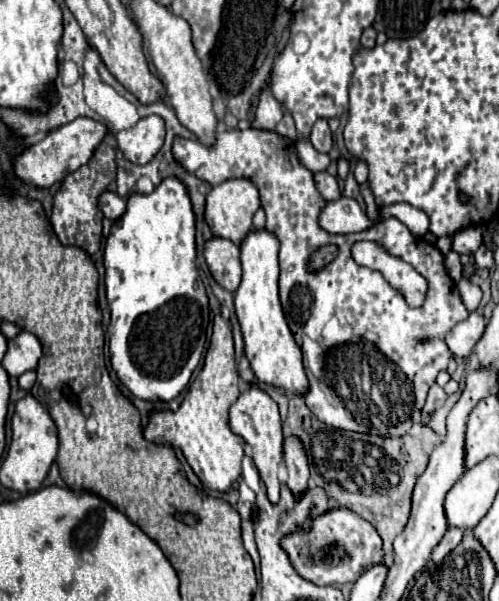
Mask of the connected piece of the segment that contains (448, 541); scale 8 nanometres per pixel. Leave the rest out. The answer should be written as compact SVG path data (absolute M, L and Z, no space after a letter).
M448 527L446 535L442 537L442 541L436 545L436 549L432 551L432 561L434 563L440 563L458 543L462 541L462 529L458 527Z

